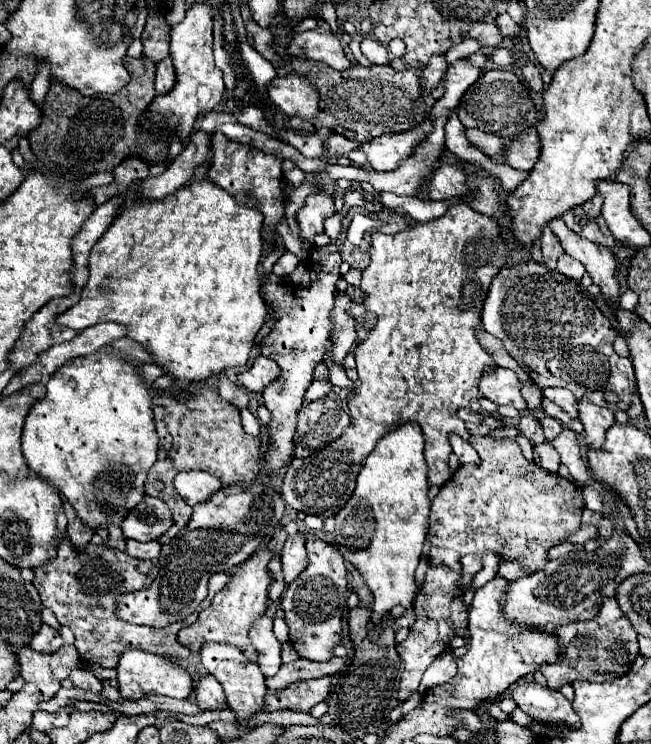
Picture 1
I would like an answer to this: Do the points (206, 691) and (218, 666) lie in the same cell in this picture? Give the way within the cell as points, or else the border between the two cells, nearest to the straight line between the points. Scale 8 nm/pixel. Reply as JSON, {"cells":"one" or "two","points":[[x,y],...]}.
{"cells":"two","points":[[208,674],[213,675],[213,678],[216,678],[220,682],[220,685],[223,687],[226,696],[227,706],[229,708]]}

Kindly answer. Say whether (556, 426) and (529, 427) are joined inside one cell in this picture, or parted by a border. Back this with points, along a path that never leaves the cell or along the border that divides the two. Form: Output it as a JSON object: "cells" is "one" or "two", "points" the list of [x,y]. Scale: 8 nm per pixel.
{"cells":"two","points":[[539,419],[538,421],[542,426],[544,437],[547,440]]}

